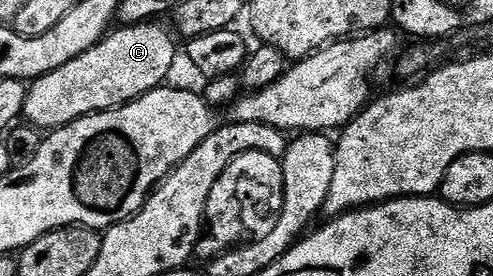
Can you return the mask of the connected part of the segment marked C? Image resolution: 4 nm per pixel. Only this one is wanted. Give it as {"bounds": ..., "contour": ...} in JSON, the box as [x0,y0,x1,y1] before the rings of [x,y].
{"bounds":[25,22,180,130],"contour":[[[162,22],[115,27],[92,50],[84,50],[68,66],[60,66],[60,70],[52,70],[29,85],[25,119],[39,130],[62,128],[93,112],[119,108],[163,87],[169,81],[166,79],[174,68],[174,59],[180,56],[180,48],[174,45],[175,33],[170,32]]]}

